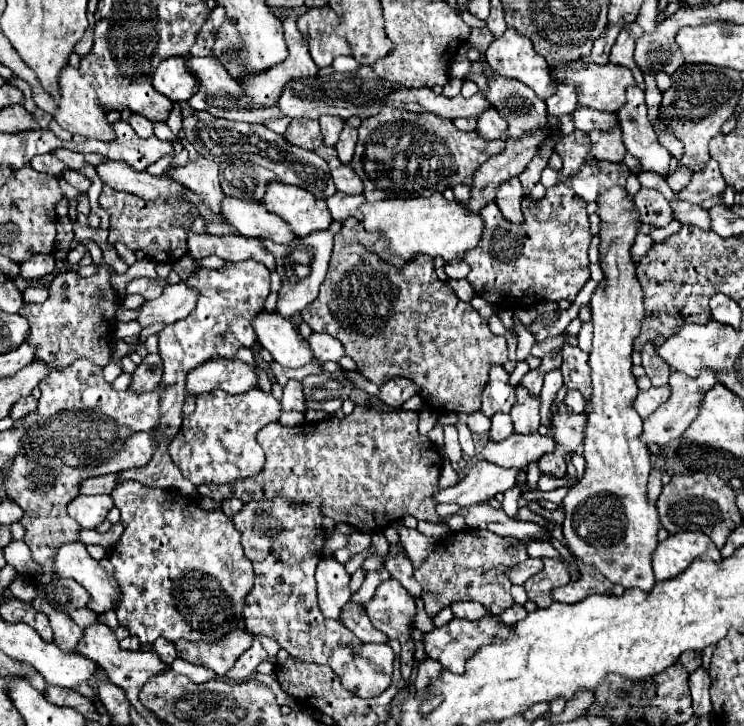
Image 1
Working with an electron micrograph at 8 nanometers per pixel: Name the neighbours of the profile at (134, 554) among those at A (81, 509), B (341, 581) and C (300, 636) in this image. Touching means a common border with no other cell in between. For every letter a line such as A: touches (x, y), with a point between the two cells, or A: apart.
A: touches (112, 499)
B: apart
C: touches (251, 567)

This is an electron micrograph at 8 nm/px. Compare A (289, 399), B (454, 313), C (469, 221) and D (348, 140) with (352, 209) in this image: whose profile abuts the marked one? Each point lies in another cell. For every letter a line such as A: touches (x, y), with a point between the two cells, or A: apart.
A: apart
B: touches (354, 218)
C: touches (360, 211)
D: apart

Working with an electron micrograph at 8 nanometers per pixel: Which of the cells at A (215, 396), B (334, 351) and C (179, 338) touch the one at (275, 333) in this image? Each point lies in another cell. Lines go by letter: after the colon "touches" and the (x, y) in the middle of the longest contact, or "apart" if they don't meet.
A: apart
B: touches (310, 350)
C: touches (252, 325)

